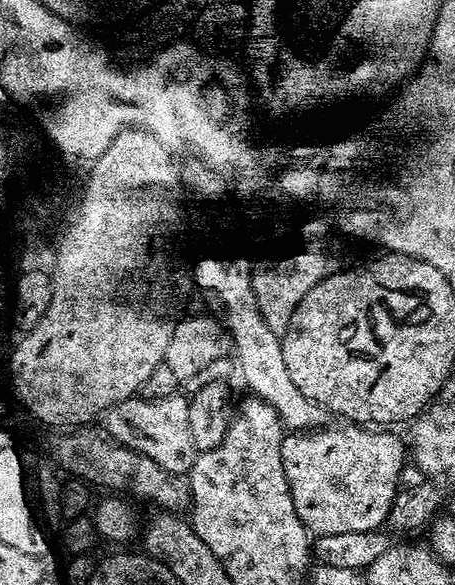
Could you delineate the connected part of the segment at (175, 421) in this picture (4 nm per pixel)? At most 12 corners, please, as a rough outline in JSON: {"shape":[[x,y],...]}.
{"shape":[[184,395],[104,413],[108,439],[185,474],[195,449]]}

